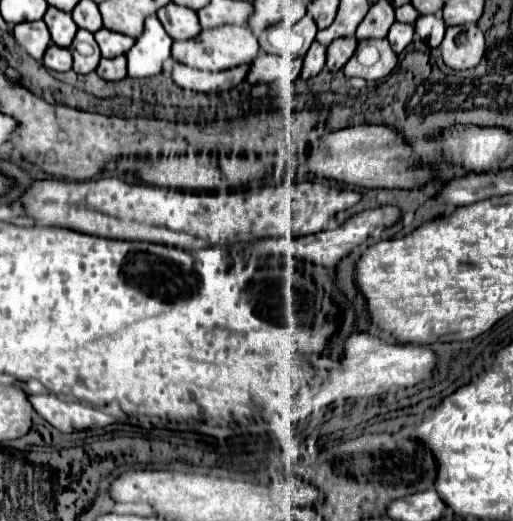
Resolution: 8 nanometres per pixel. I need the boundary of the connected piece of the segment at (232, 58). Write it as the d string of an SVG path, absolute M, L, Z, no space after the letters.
M224 25L220 29L202 31L198 37L188 39L188 41L174 41L172 59L178 63L184 63L188 67L202 69L202 71L224 71L224 69L232 69L236 65L244 65L246 61L254 61L258 55L258 49L260 49L258 39L252 35L250 29Z

